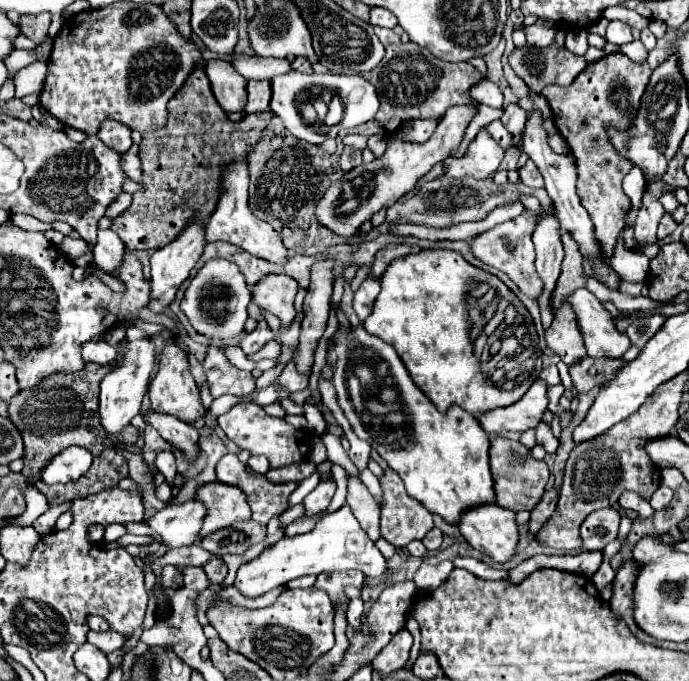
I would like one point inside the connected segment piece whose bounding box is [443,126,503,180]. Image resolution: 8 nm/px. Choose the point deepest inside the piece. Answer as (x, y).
(484, 155)

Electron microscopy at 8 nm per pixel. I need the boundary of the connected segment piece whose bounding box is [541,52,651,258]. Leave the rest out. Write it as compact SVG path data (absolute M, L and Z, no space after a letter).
M607 54L589 64L569 86L547 86L541 94L547 98L559 134L567 140L571 154L577 162L577 196L581 206L589 212L597 240L603 246L603 256L611 258L617 236L625 226L625 210L631 208L629 196L623 192L621 182L633 168L633 162L617 156L605 126L629 130L629 122L637 116L641 96L649 84L651 68L647 62L633 62L625 54Z

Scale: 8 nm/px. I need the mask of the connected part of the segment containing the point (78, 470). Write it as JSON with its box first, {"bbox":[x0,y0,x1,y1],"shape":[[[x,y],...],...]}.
{"bbox":[41,446,93,484],"shape":[[[69,446],[49,462],[49,468],[45,468],[41,480],[47,484],[77,480],[89,470],[91,460],[93,460],[93,454],[89,450],[81,446]]]}

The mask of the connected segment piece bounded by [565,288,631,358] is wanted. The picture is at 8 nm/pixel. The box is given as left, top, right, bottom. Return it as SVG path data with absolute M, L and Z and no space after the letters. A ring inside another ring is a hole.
M587 288L573 290L573 294L565 298L565 304L569 304L577 316L577 324L589 356L621 358L623 352L631 346L629 338L617 332L611 314Z

